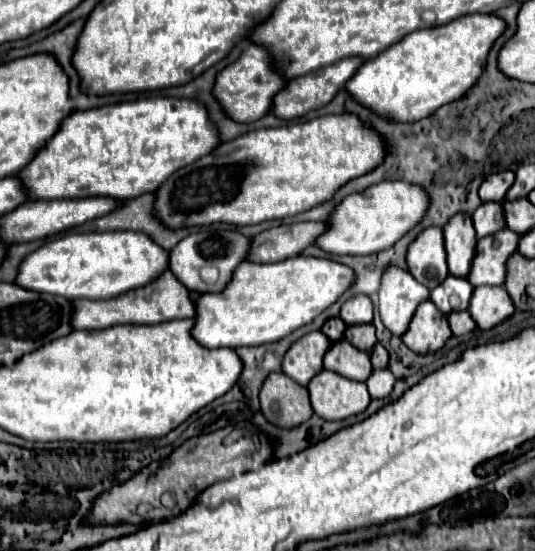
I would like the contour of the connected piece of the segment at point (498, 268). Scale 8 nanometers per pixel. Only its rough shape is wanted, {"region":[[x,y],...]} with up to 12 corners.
{"region":[[509,228],[479,238],[467,280],[503,286],[519,236]]}

